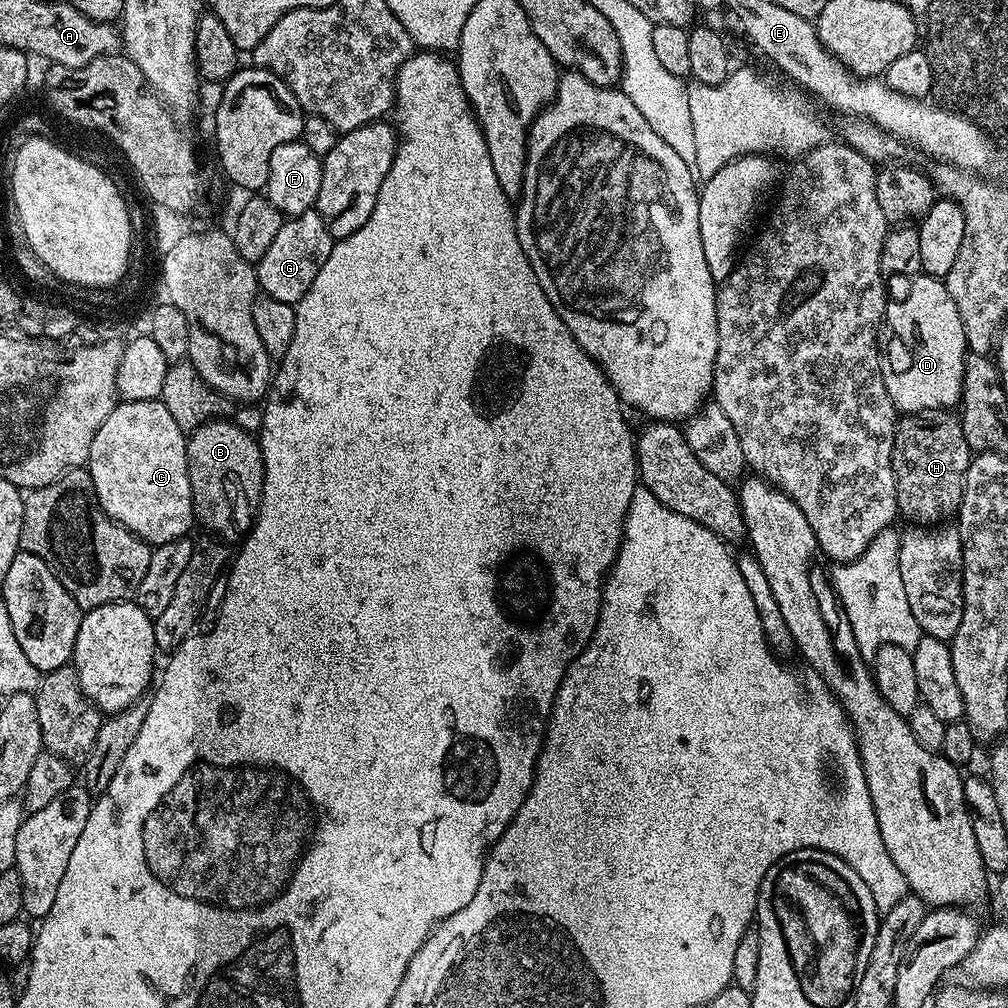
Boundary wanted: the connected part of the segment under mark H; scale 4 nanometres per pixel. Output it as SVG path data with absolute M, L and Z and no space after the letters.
M939 408L925 412L904 414L896 421L896 437L894 438L894 454L892 465L896 475L896 506L901 517L904 516L916 526L936 526L957 515L960 511L966 470L970 466L974 453L966 442L966 434L962 434L959 415L955 411Z

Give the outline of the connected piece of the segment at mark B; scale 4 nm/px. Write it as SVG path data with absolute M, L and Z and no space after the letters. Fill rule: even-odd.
M228 418L211 420L188 436L188 473L192 487L192 514L201 529L223 538L239 541L248 535L260 509L260 495L264 481L264 463L260 453L260 441L253 433L242 430Z

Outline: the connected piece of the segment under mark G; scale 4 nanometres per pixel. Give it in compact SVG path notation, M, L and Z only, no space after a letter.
M314 210L287 217L270 250L266 250L266 254L262 254L260 261L254 265L259 291L270 298L278 298L278 302L295 306L306 290L310 290L310 282L318 278L318 270L322 270L326 258L330 258L333 243L330 230L326 230L326 222L322 222Z

